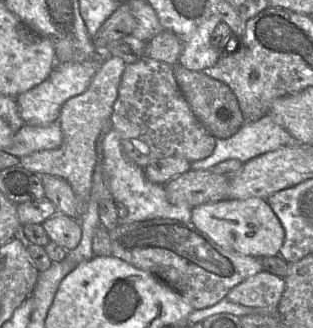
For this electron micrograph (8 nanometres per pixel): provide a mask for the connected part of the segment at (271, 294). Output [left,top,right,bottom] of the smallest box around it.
[226,270,284,308]

